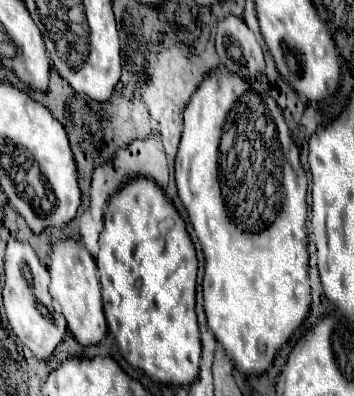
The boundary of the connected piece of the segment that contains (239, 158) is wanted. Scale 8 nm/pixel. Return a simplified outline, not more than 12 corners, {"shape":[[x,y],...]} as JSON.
{"shape":[[207,73],[175,161],[207,325],[263,373],[309,311],[281,107]]}

